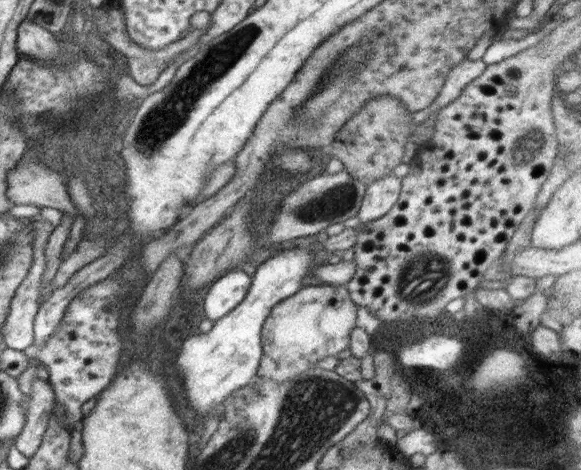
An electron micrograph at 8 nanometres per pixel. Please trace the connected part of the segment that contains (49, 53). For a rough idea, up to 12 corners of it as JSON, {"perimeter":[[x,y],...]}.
{"perimeter":[[25,19],[18,28],[18,50],[54,62],[73,48],[72,40]]}

